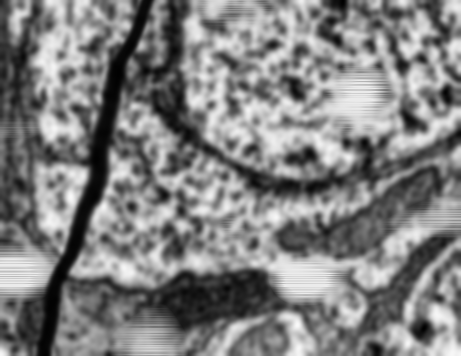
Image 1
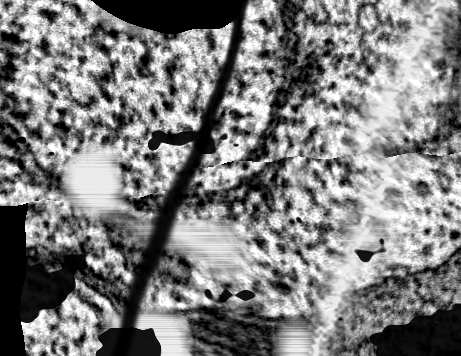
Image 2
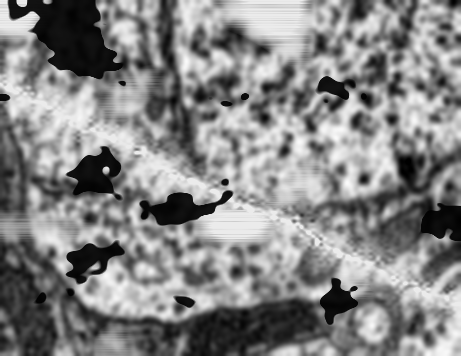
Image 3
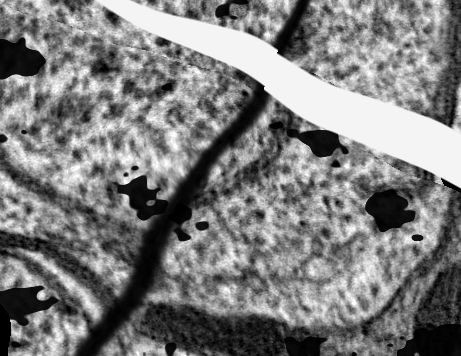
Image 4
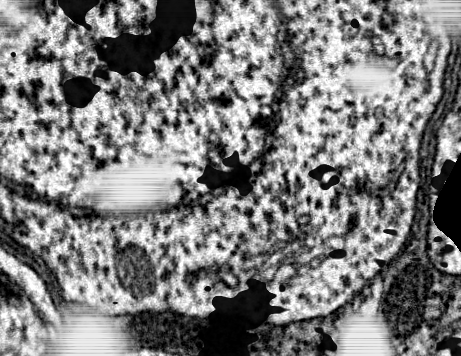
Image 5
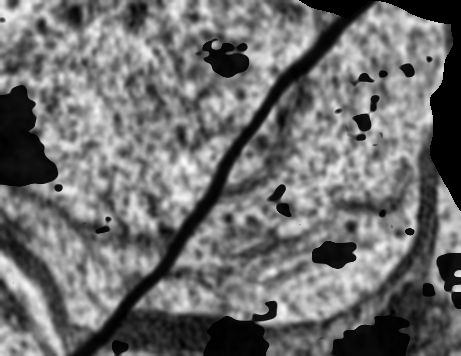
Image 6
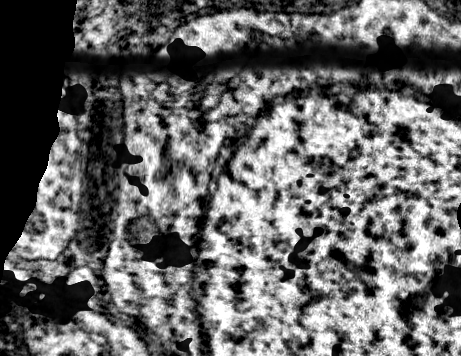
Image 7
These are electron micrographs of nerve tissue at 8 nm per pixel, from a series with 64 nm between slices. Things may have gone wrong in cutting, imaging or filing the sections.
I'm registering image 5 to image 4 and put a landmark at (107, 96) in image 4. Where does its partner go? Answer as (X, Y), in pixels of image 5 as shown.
(45, 83)

